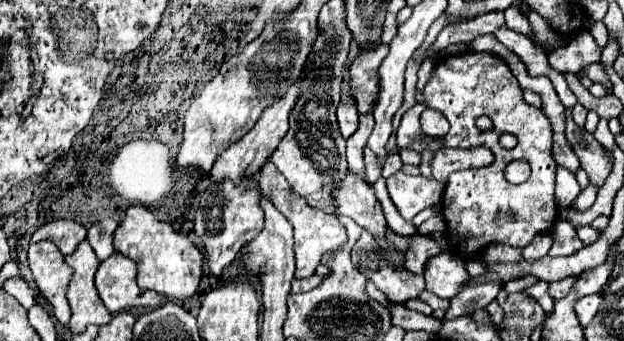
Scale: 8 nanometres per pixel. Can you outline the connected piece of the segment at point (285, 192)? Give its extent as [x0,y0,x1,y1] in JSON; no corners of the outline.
[262,163,346,279]

